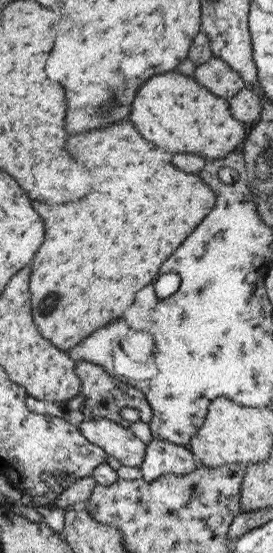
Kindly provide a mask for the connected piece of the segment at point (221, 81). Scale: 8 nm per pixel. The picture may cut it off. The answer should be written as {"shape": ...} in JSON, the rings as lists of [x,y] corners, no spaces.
{"shape":[[[211,57],[205,63],[196,66],[192,77],[212,95],[226,100],[244,87],[240,75],[231,71],[231,68],[228,68],[218,57]]]}

